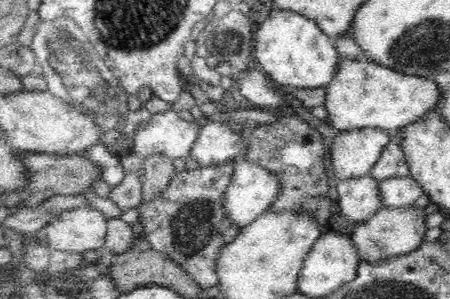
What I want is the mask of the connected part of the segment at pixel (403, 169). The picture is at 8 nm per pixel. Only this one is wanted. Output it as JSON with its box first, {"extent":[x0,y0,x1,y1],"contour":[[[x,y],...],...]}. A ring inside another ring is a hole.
{"extent":[370,128,410,181],"contour":[[[391,128],[389,133],[391,134],[391,143],[385,147],[381,159],[375,163],[375,167],[370,171],[380,181],[390,177],[405,177],[410,174],[409,163],[407,163],[402,148],[400,131]]]}

